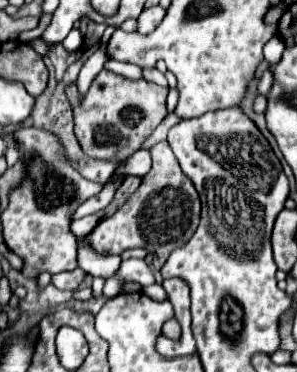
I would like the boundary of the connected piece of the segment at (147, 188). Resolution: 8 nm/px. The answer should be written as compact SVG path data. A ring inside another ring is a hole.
M160 141L154 147L150 147L150 155L152 155L152 169L142 177L140 187L126 199L126 203L114 215L102 219L88 233L87 241L97 253L119 256L126 249L146 247L152 255L170 255L176 247L184 245L194 235L200 217L200 199L192 181L180 171L180 165L166 141Z

